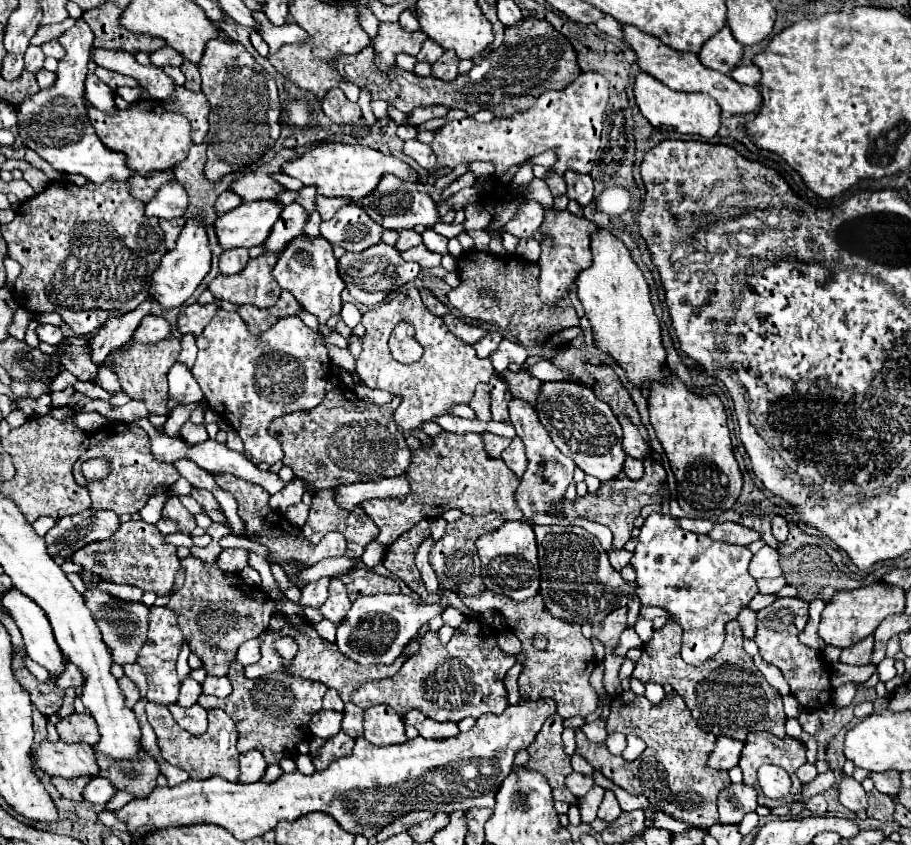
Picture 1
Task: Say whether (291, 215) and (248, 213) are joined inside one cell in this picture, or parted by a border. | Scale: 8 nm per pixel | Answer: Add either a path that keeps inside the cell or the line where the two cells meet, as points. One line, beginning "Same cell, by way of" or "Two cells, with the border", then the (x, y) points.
Two cells, with the border (263, 246), (266, 238), (270, 235), (272, 226), (278, 221), (283, 207)

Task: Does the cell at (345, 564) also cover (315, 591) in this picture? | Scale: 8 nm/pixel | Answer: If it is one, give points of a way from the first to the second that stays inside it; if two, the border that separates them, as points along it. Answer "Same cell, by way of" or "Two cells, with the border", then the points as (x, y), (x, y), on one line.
Two cells, with the border (305, 584), (309, 584), (310, 582), (319, 580), (323, 577), (330, 577), (331, 579)

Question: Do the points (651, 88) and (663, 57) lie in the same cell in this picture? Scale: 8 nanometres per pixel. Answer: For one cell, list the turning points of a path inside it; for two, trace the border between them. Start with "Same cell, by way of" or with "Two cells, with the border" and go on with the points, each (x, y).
Two cells, with the border (641, 73), (650, 74), (651, 77), (656, 78), (656, 80), (659, 80), (664, 86), (668, 86), (673, 91), (710, 95), (718, 102), (721, 110)

